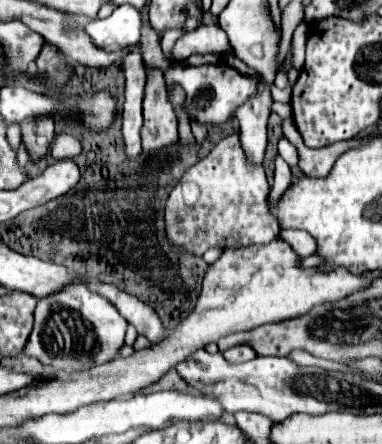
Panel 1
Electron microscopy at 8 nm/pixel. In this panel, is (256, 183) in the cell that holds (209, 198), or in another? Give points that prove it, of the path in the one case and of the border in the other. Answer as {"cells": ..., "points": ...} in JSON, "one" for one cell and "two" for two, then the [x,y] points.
{"cells":"one","points":[[231,188]]}

